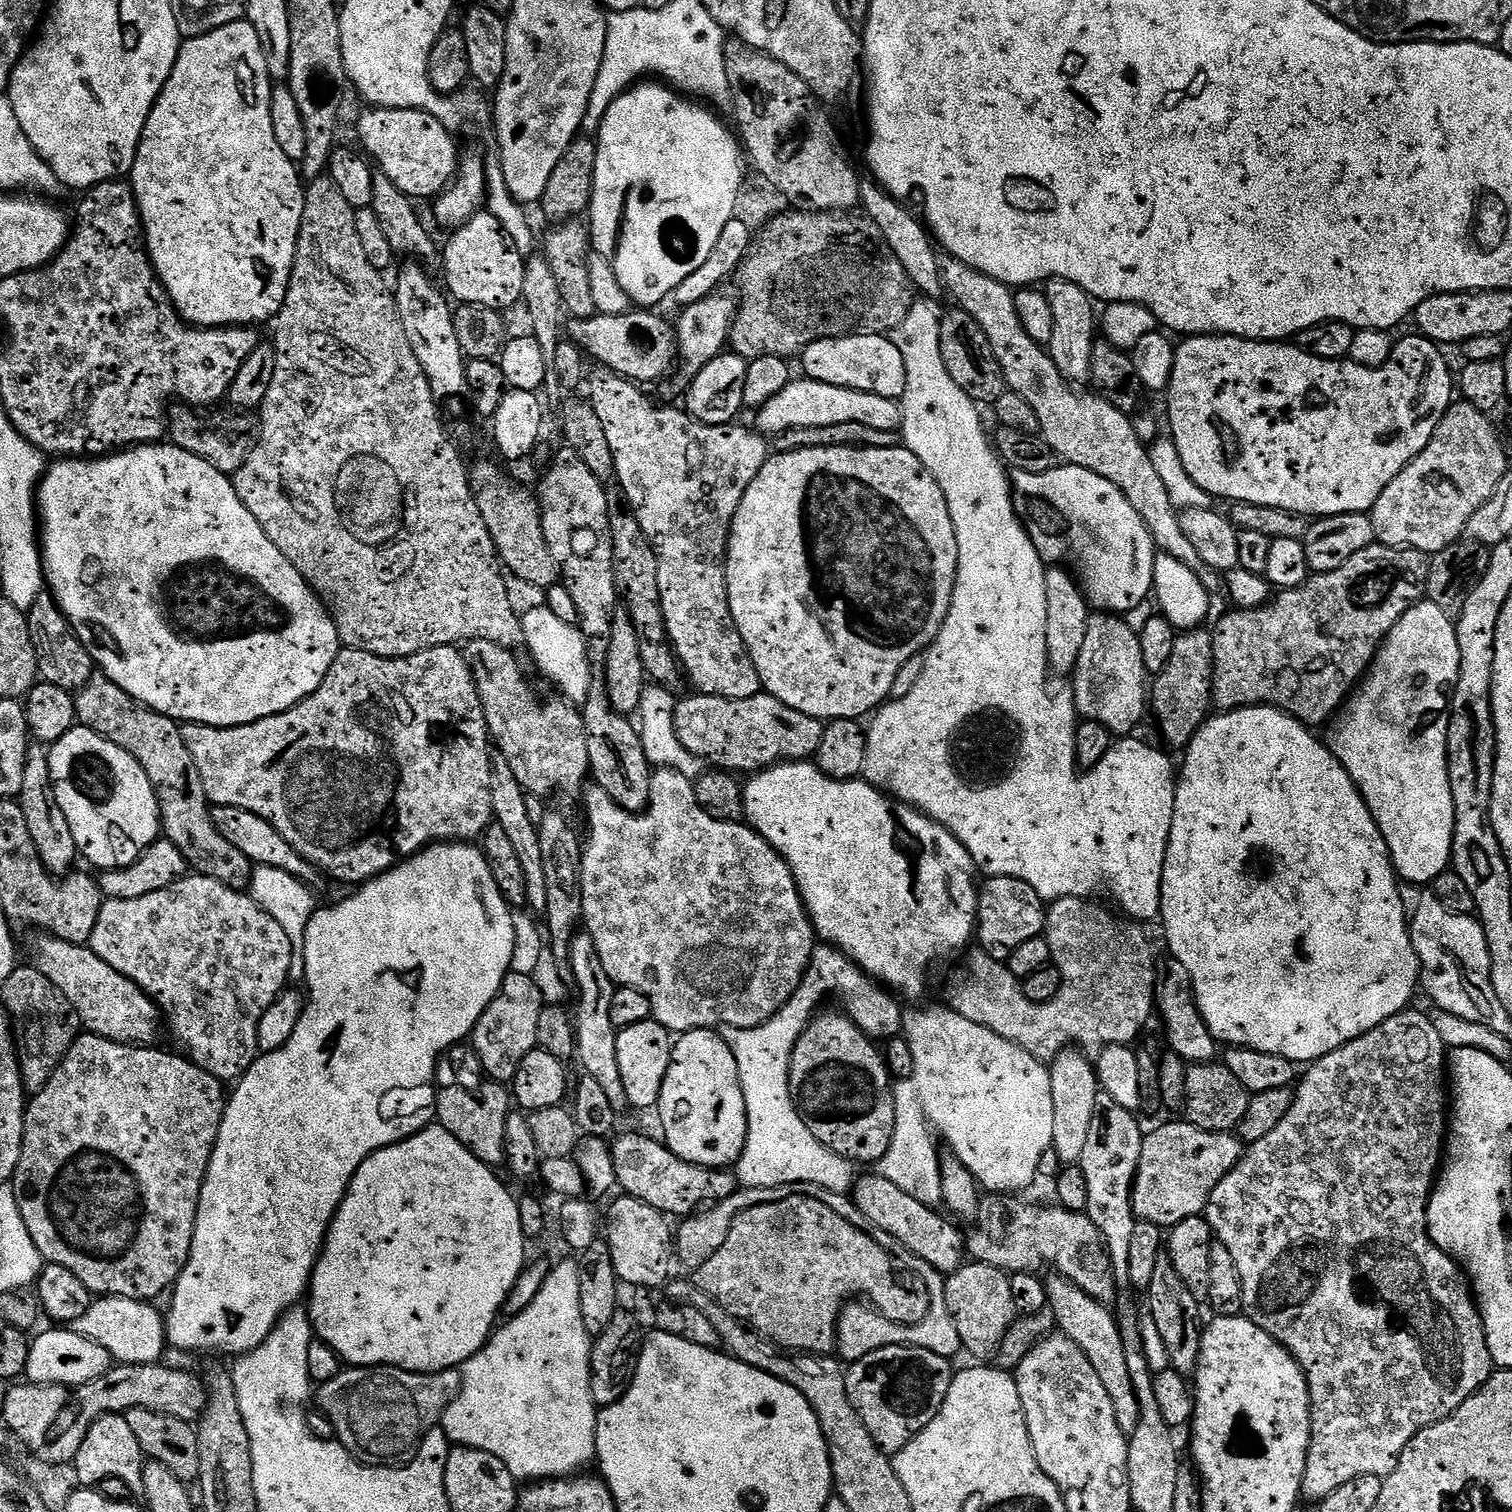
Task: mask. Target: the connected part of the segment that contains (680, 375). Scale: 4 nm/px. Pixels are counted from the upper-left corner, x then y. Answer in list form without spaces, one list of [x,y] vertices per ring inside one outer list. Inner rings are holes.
[[[714,291],[706,298],[702,298],[702,302],[694,302],[683,309],[679,313],[680,317],[674,320],[678,367],[671,378],[663,381],[662,387],[666,395],[683,397],[691,386],[692,379],[702,370],[702,366],[709,364],[715,356],[721,355],[729,347],[732,324],[736,321],[738,300],[733,293],[731,296],[724,291]]]

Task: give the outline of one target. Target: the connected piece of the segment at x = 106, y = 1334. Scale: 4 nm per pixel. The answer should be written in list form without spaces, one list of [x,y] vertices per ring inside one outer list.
[[[121,1296],[93,1299],[90,1310],[82,1314],[74,1325],[79,1336],[98,1342],[112,1356],[116,1364],[155,1364],[166,1349],[166,1320],[155,1303],[131,1300]]]

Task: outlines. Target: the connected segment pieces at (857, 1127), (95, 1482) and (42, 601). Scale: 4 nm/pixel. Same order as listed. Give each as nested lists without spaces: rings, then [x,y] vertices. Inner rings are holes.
[[[840,1010],[823,1012],[813,1015],[794,1046],[788,1075],[792,1100],[800,1111],[802,1122],[810,1126],[810,1134],[814,1134],[818,1142],[822,1142],[847,1160],[861,1160],[862,1163],[872,1166],[884,1157],[886,1150],[890,1150],[892,1135],[896,1133],[894,1080],[884,1063],[883,1051],[879,1047],[876,1049],[877,1041],[863,1033],[850,1015]]]
[[[105,1413],[102,1418],[96,1419],[73,1460],[80,1487],[96,1488],[100,1483],[110,1479],[122,1482],[127,1480],[129,1492],[138,1500],[143,1499],[145,1494],[145,1482],[142,1481],[145,1463],[146,1457],[138,1444],[138,1438],[121,1413]]]
[[[42,594],[26,615],[30,626],[30,638],[34,642],[39,679],[50,686],[62,686],[62,690],[73,694],[85,688],[94,675],[92,656],[72,629],[72,623],[66,618],[64,611],[56,605],[51,595]]]

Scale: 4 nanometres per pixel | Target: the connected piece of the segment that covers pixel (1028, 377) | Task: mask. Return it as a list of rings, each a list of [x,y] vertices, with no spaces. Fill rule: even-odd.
[[[945,255],[940,261],[940,282],[945,293],[952,295],[951,303],[957,308],[966,310],[978,326],[982,326],[982,331],[986,333],[986,339],[990,341],[990,350],[994,350],[994,358],[998,358],[998,366],[1002,366],[1004,383],[1007,391],[1021,395],[1034,410],[1035,417],[1038,418],[1040,426],[1039,435],[1050,446],[1050,450],[1056,453],[1057,457],[1065,465],[1073,464],[1085,470],[1092,470],[1101,478],[1106,478],[1121,490],[1126,496],[1138,515],[1146,524],[1146,529],[1152,535],[1155,547],[1161,553],[1178,559],[1183,565],[1188,566],[1201,580],[1202,586],[1209,590],[1218,589],[1222,584],[1221,573],[1215,571],[1202,558],[1198,558],[1198,550],[1194,550],[1186,539],[1186,534],[1182,534],[1180,525],[1180,512],[1170,502],[1170,494],[1166,494],[1166,486],[1162,483],[1162,477],[1154,471],[1154,462],[1150,462],[1150,454],[1146,444],[1140,440],[1135,432],[1133,417],[1127,412],[1118,410],[1110,406],[1101,396],[1096,395],[1095,391],[1075,392],[1073,385],[1054,366],[1054,362],[1048,357],[1047,351],[1022,326],[1018,318],[1018,310],[1014,306],[1014,292],[1009,285],[999,284],[994,278],[966,266],[961,260],[955,260],[953,256]]]

